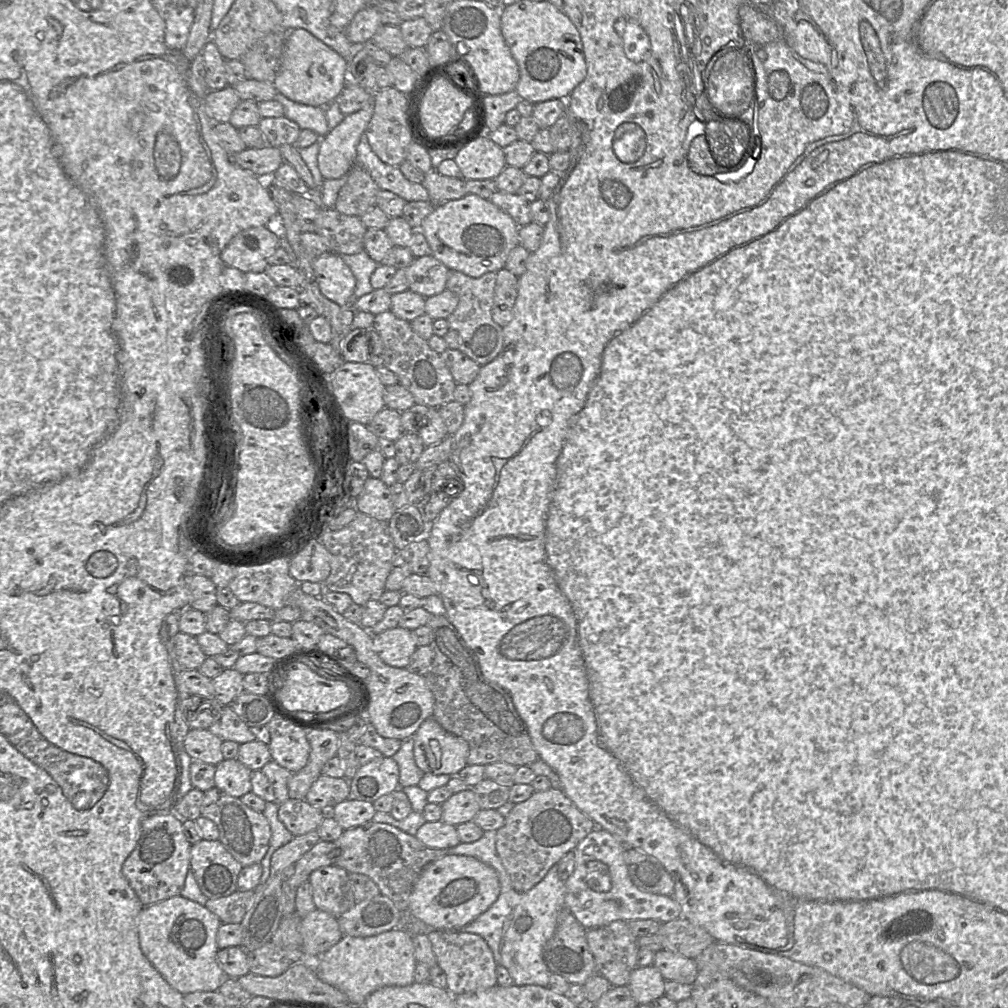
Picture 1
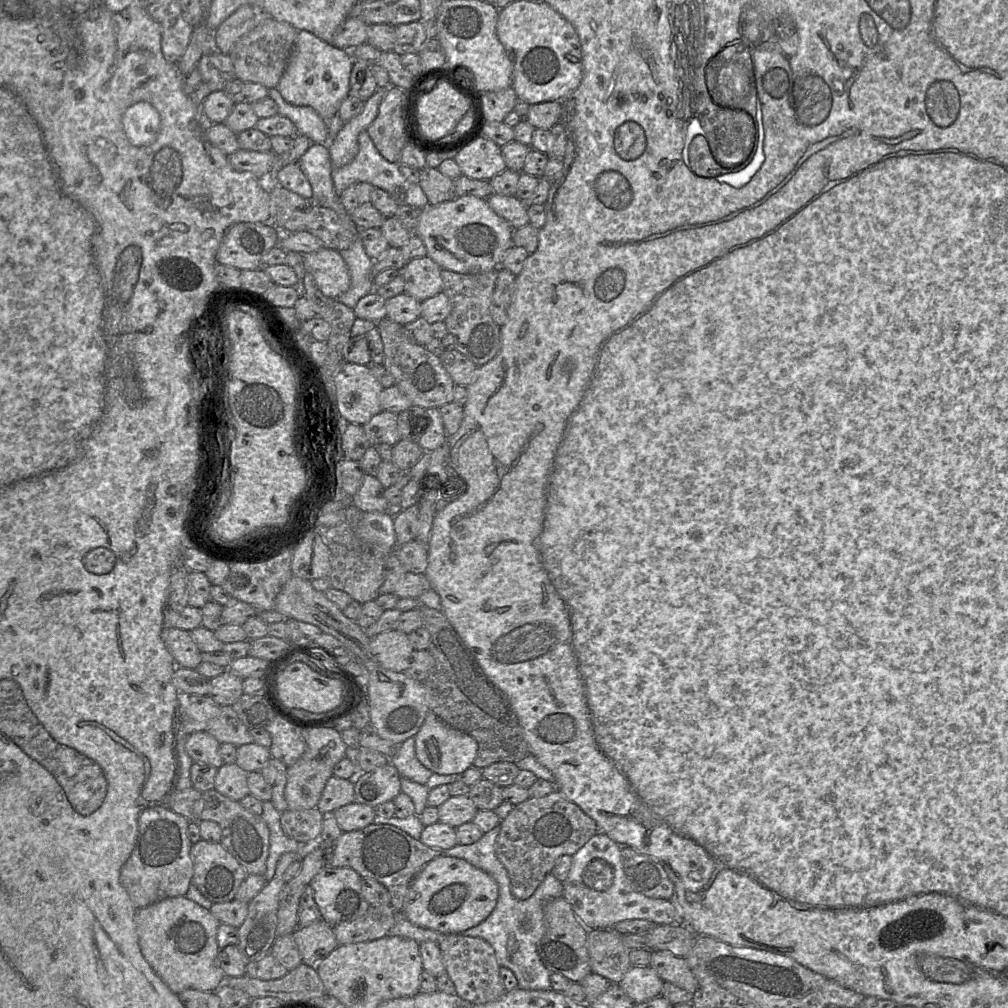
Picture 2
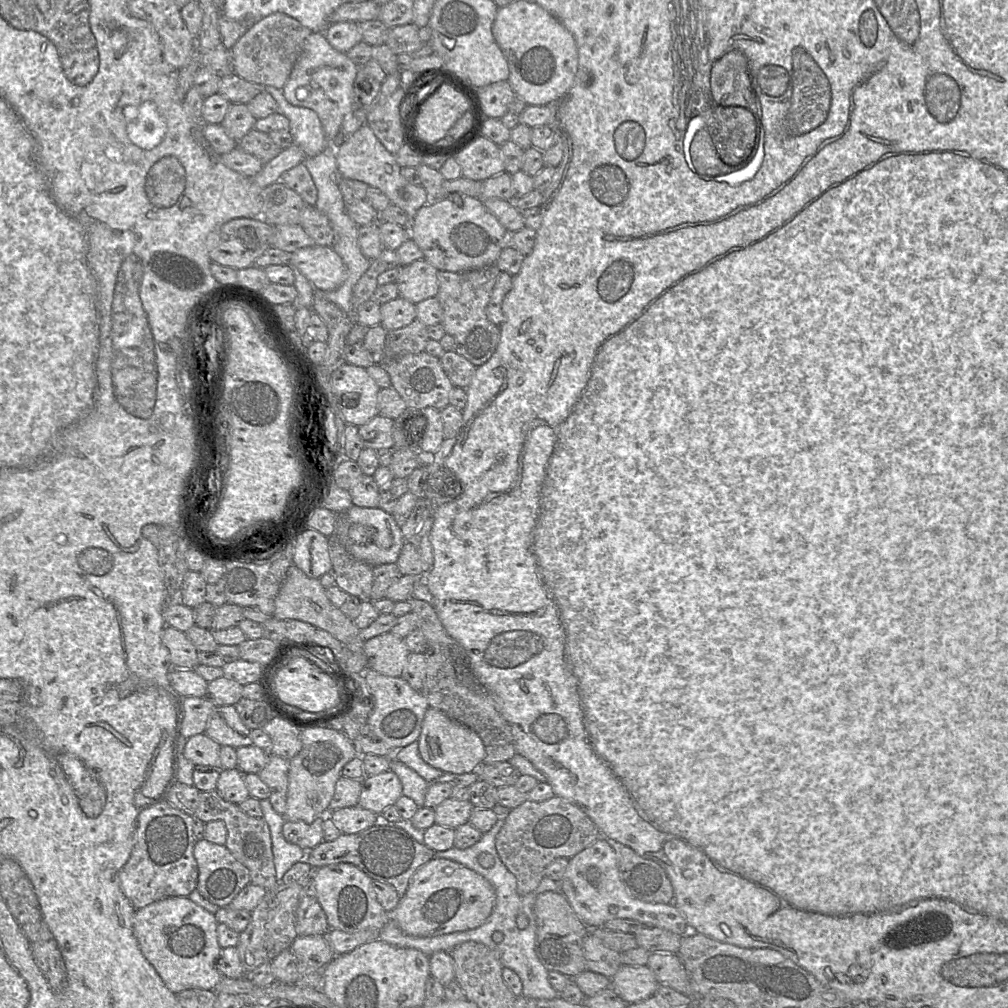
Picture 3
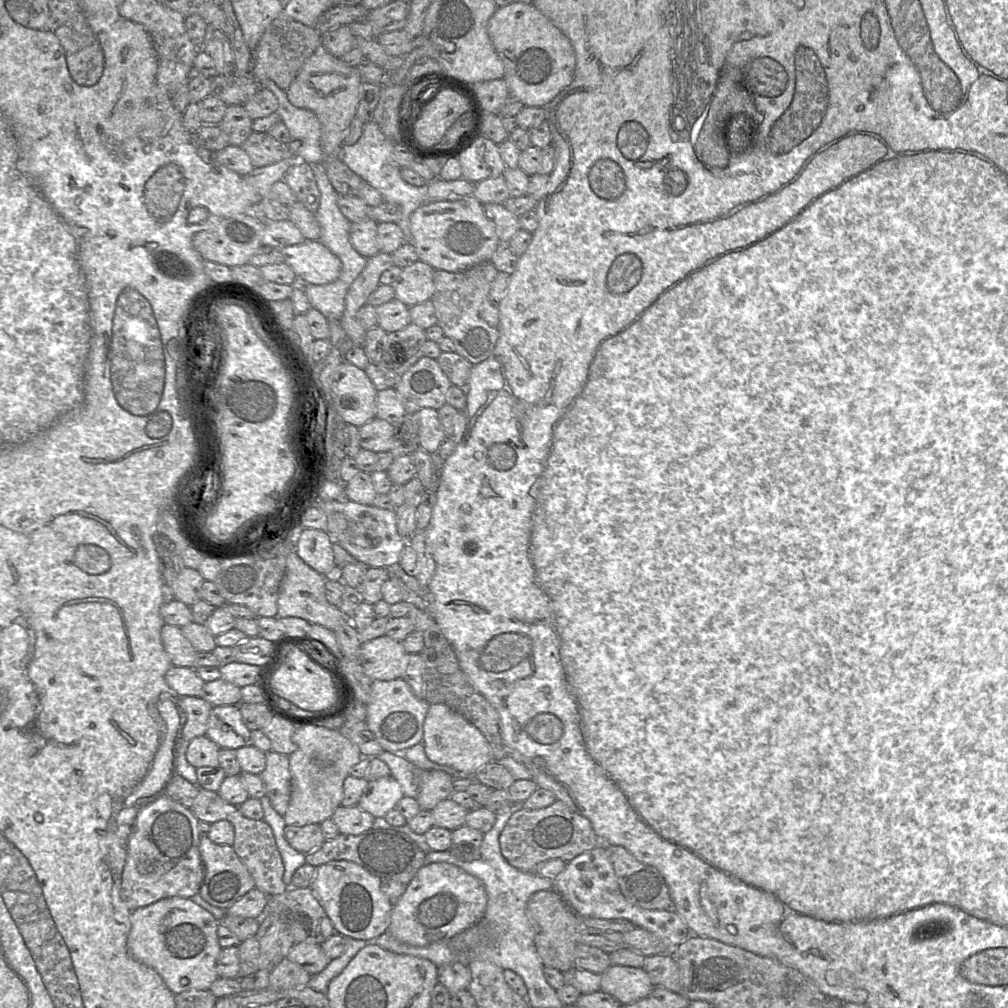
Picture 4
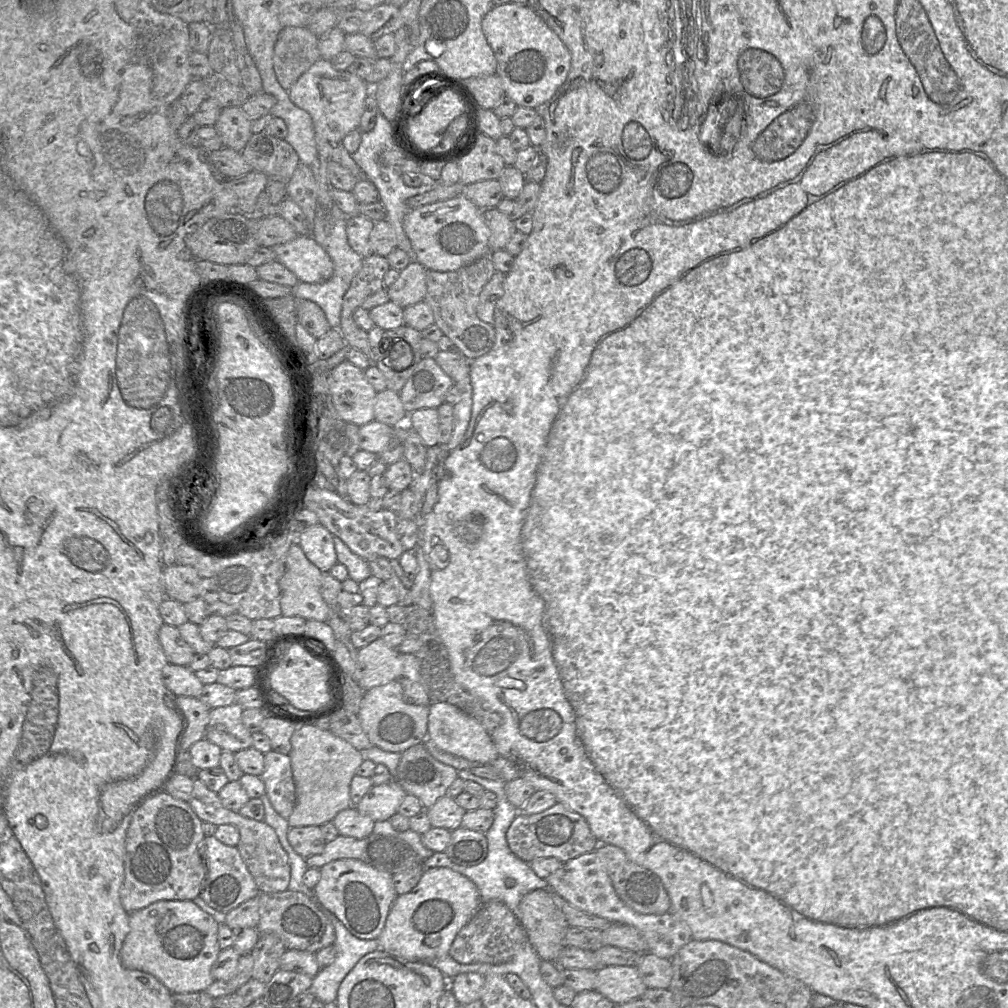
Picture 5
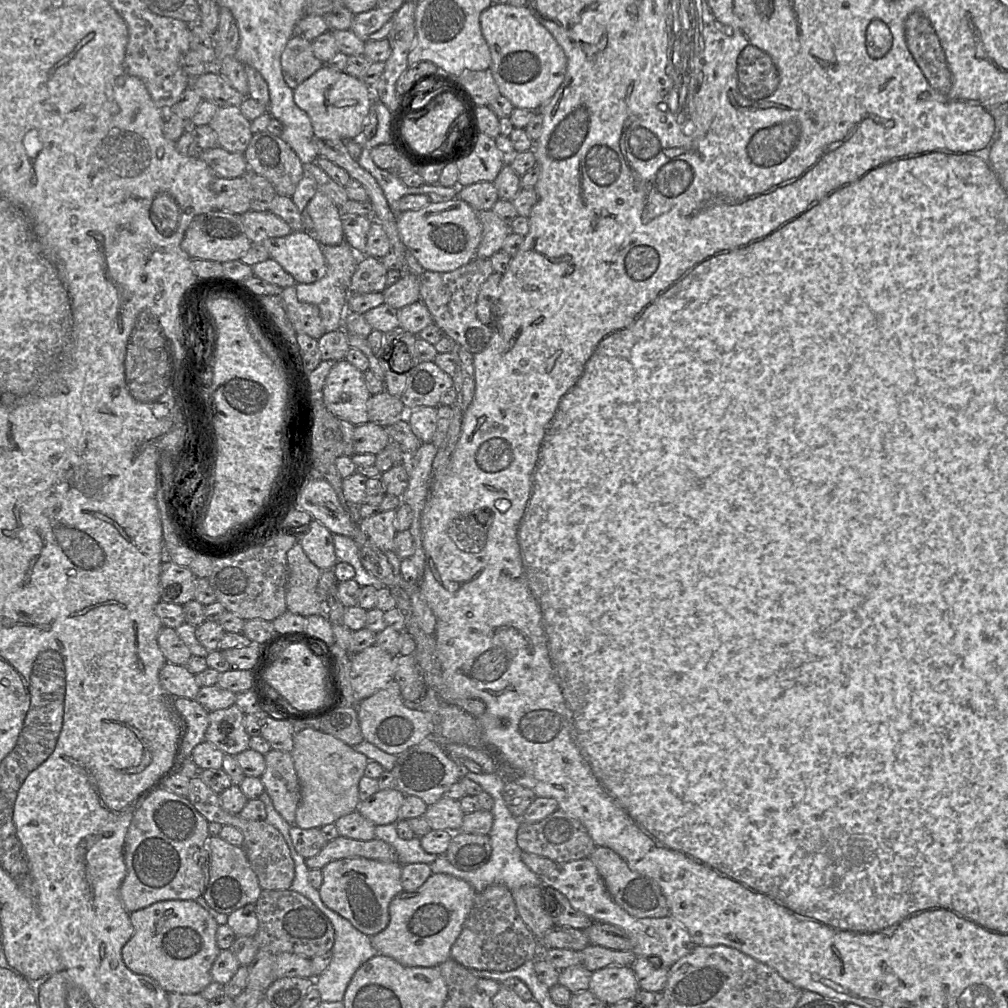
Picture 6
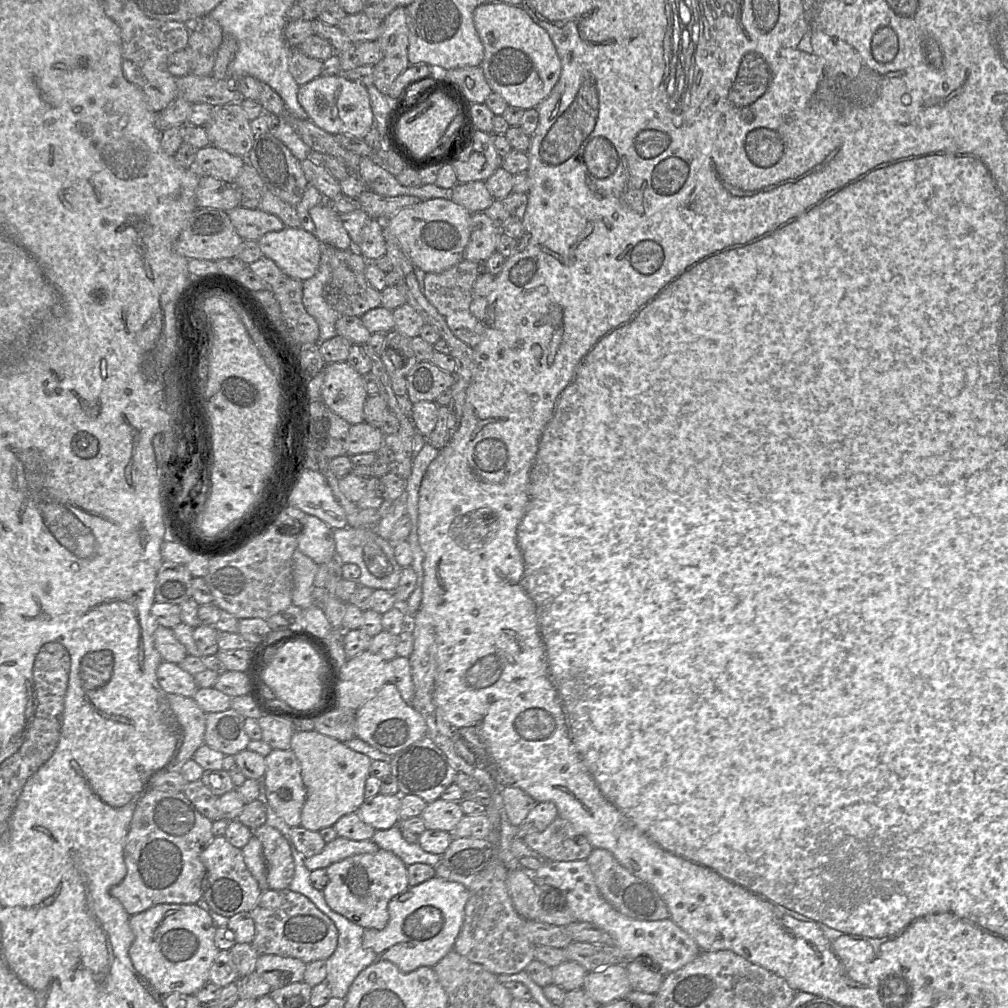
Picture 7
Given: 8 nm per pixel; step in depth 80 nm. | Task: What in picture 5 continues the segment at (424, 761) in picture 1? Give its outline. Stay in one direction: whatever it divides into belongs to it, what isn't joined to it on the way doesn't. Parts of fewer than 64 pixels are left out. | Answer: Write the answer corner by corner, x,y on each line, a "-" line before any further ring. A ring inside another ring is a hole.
446,702
429,705
426,741
444,752
471,762
491,764
499,756
491,736
485,728
476,719

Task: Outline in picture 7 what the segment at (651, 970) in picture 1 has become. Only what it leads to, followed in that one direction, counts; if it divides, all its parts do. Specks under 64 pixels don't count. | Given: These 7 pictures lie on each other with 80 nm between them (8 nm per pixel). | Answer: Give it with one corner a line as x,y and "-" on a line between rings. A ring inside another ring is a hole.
624,964
609,965
588,972
584,979
583,989
600,1006
624,999
632,991

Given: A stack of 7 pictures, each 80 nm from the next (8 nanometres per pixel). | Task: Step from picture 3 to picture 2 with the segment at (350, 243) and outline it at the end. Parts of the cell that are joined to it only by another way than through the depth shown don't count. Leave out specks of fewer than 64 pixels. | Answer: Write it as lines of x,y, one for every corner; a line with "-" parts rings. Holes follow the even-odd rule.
312,143
298,163
311,185
313,203
348,213
334,189
328,144
-
360,237
348,249
339,252
349,270
350,286
338,300
354,308
362,297
375,289
372,280
374,261
367,255

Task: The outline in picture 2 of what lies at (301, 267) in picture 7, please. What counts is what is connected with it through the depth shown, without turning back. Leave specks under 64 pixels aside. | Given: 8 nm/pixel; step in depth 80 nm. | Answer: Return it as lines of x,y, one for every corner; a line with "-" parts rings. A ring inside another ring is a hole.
322,247
316,251
303,254
303,262
306,272
311,274
317,288
326,297
338,299
348,290
350,286
350,274
339,251

